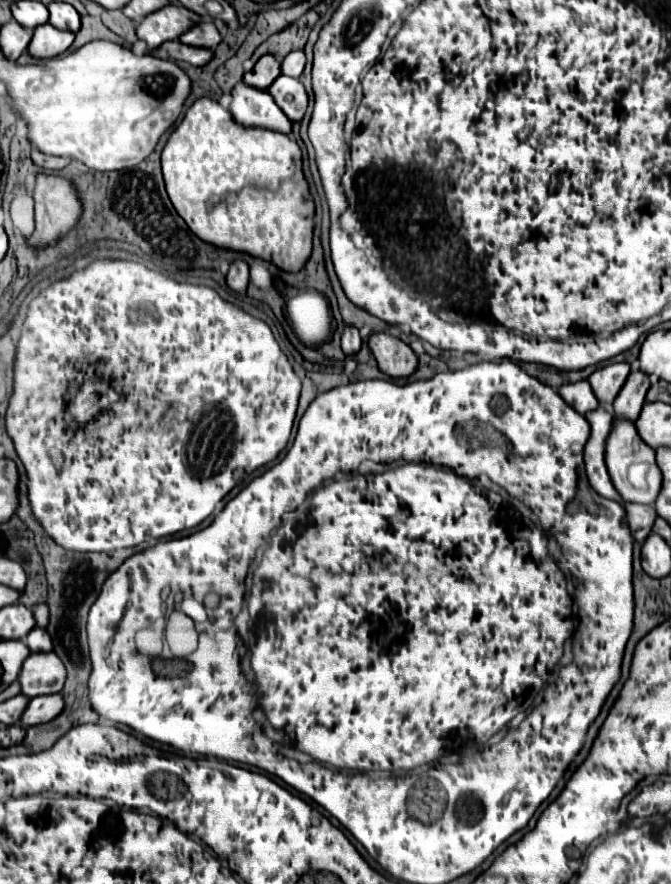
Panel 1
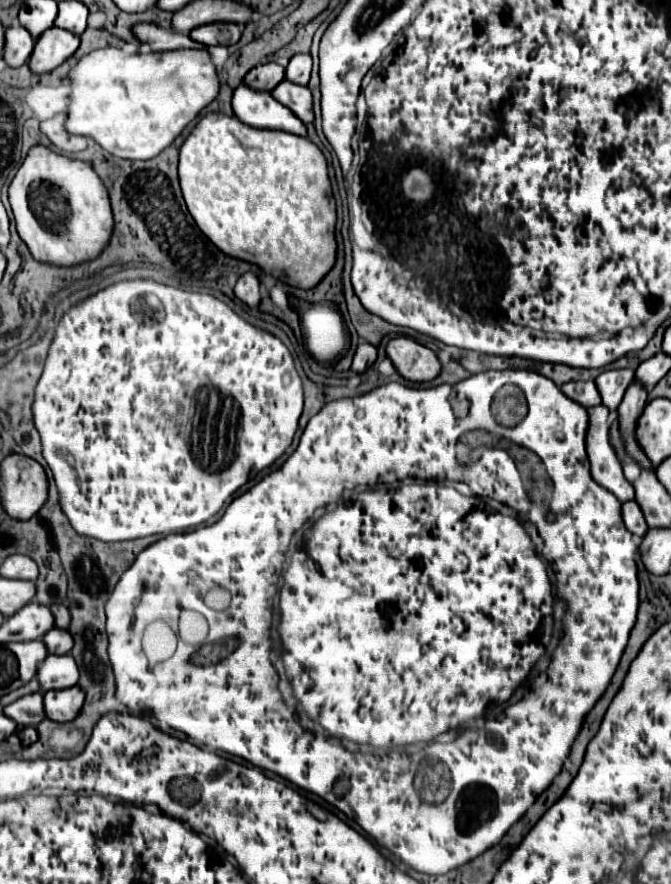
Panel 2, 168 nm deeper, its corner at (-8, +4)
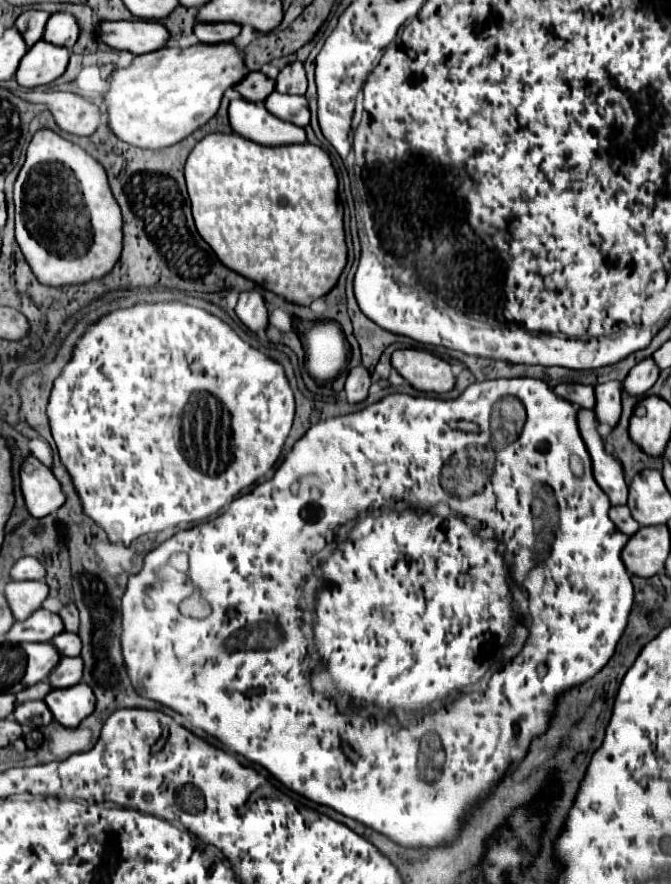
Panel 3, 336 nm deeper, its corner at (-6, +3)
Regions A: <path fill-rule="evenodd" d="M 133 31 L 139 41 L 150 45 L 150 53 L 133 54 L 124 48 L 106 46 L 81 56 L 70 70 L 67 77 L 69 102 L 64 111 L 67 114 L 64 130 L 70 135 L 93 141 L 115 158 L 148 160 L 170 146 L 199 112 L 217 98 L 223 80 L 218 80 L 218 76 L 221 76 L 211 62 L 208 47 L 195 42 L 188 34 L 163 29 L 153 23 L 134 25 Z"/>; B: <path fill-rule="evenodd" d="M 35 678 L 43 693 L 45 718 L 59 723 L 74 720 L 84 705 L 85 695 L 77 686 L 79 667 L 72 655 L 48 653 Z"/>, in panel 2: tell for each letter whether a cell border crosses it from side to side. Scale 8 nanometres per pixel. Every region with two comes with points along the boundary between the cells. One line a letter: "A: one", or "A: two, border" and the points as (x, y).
A: two, border (206, 50), (201, 48), (183, 48), (151, 51)
B: two, border (76, 686), (64, 689), (50, 689), (43, 693)

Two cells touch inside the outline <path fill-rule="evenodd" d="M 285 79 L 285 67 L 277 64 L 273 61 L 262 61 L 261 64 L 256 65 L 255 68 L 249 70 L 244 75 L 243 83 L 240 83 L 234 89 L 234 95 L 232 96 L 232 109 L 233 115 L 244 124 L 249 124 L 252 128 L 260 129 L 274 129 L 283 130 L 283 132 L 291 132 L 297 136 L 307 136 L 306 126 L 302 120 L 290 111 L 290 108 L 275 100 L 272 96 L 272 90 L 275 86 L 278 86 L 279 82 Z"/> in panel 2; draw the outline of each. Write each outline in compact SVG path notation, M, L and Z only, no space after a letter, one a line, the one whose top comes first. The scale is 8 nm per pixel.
M262 61L244 75L243 83L254 90L272 92L285 79L285 67L273 61Z
M244 83L234 89L232 96L233 115L252 128L283 130L297 136L307 136L302 120L290 111L290 108L275 100L272 93L254 90Z

